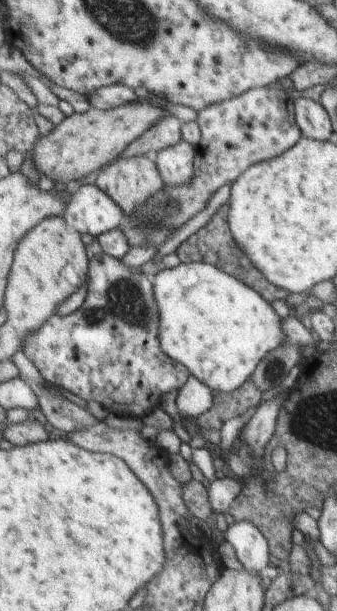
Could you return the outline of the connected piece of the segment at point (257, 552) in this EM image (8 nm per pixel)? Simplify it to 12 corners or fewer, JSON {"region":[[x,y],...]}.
{"region":[[235,521],[224,535],[247,571],[273,562],[261,525]]}

